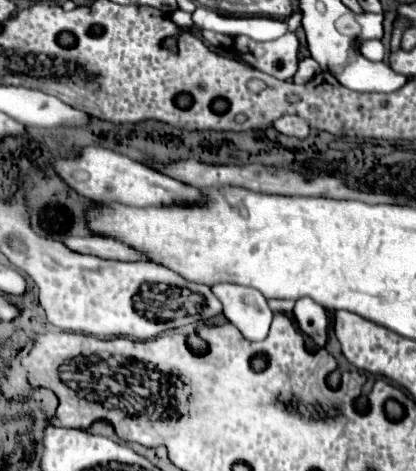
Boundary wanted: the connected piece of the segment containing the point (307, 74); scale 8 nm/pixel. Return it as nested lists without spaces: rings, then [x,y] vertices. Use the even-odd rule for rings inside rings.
[[[304,58],[304,60],[300,60],[298,72],[296,72],[296,76],[294,76],[294,82],[296,82],[296,84],[306,84],[306,82],[310,82],[316,74],[320,74],[320,66],[318,66],[312,58]]]

